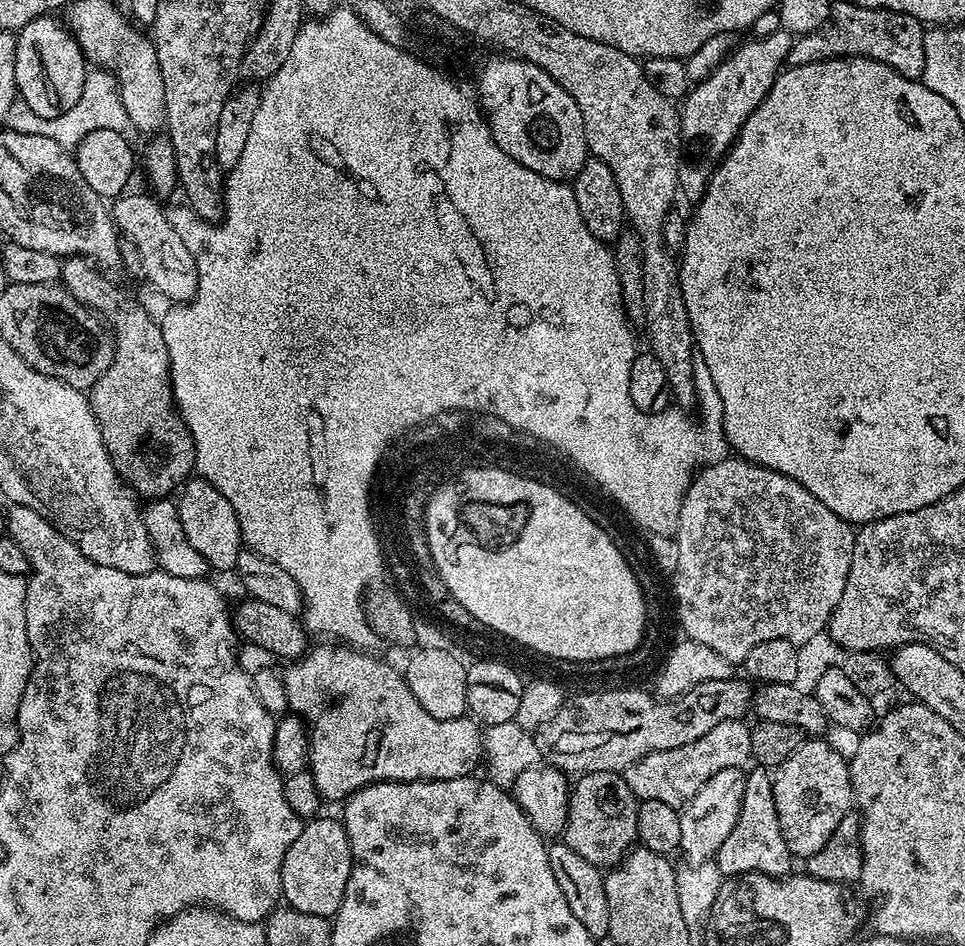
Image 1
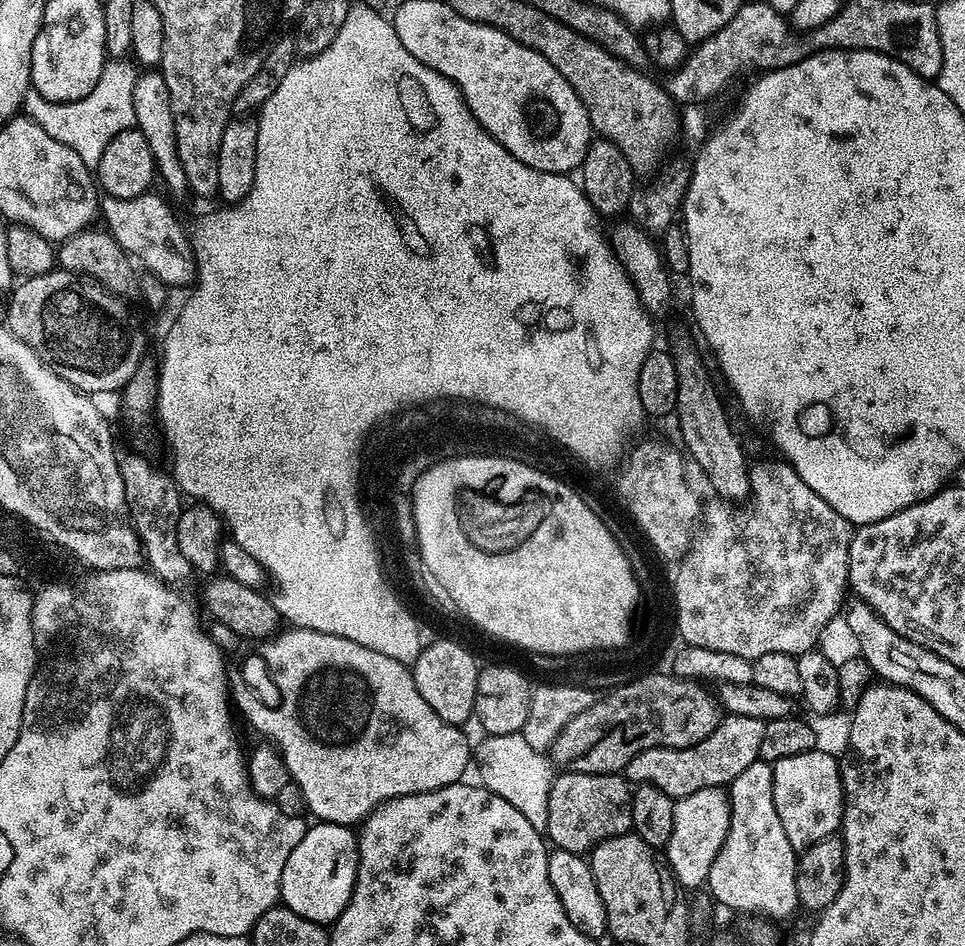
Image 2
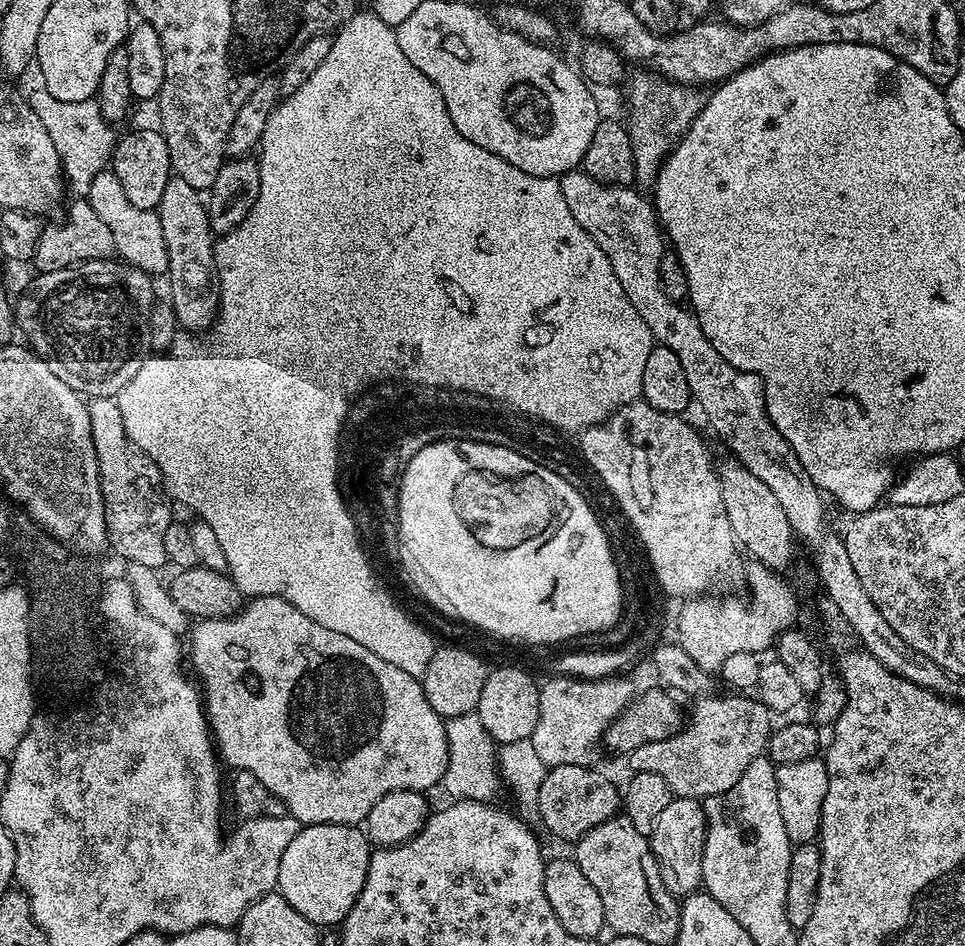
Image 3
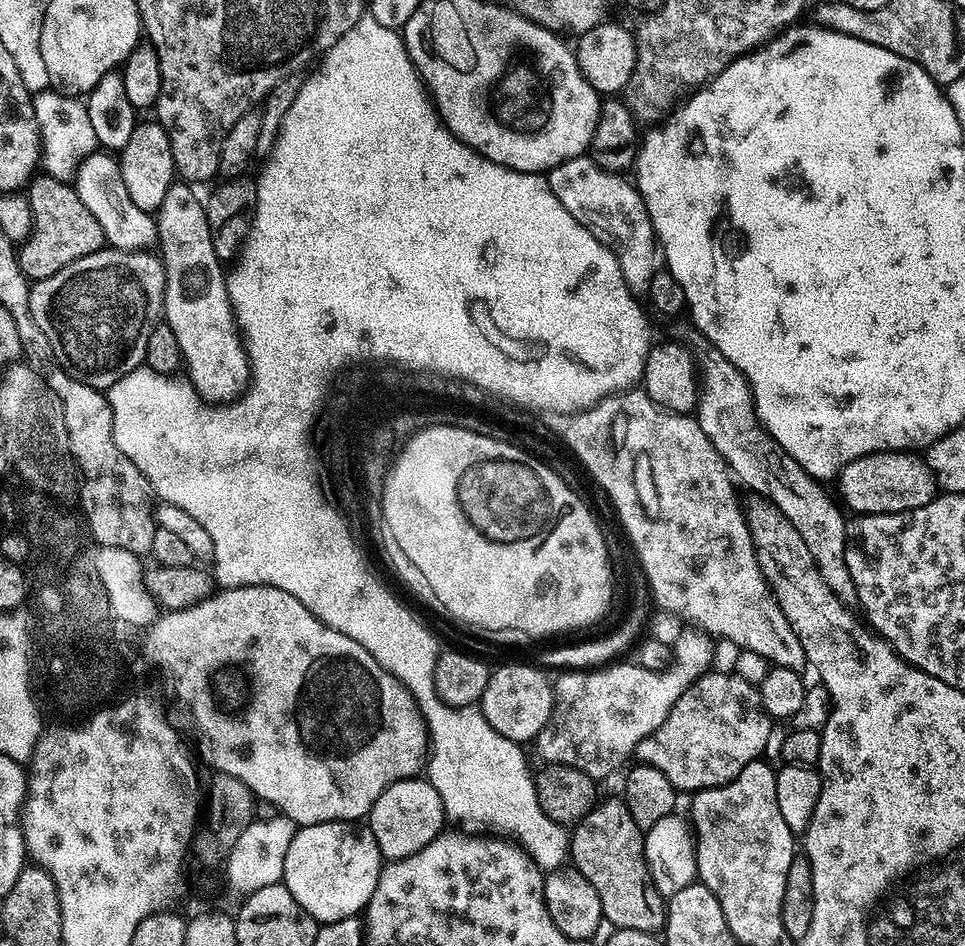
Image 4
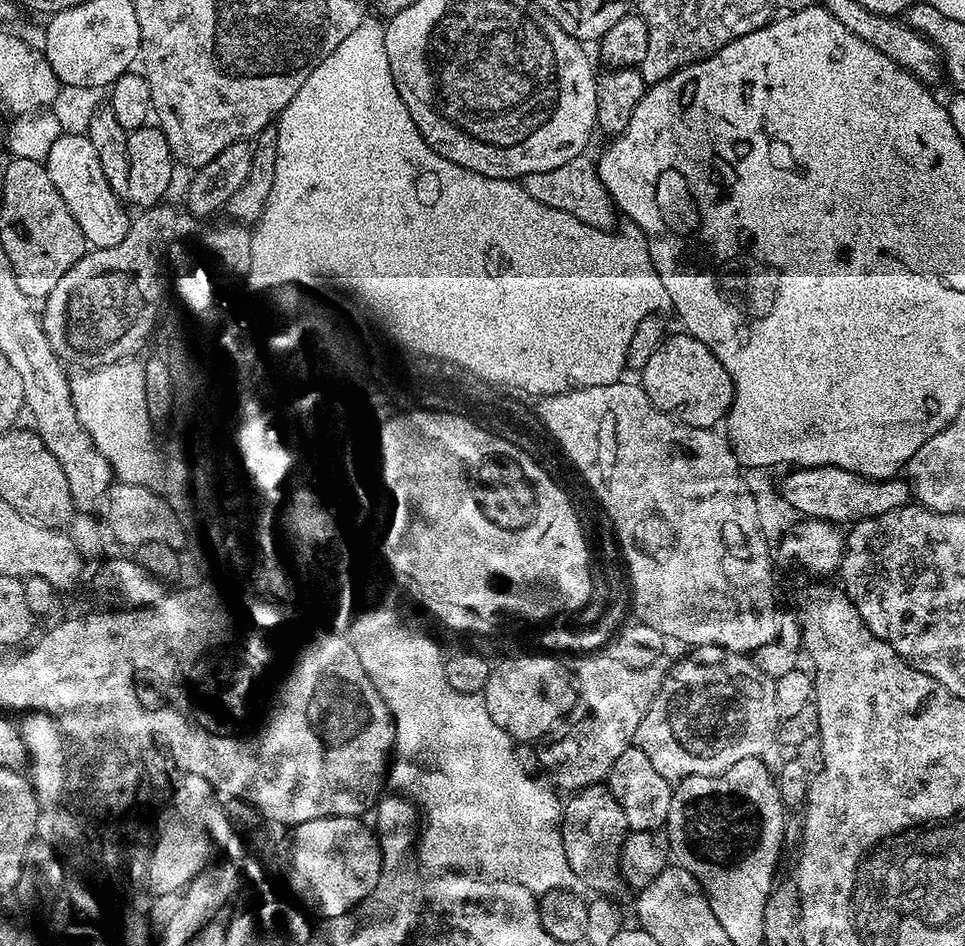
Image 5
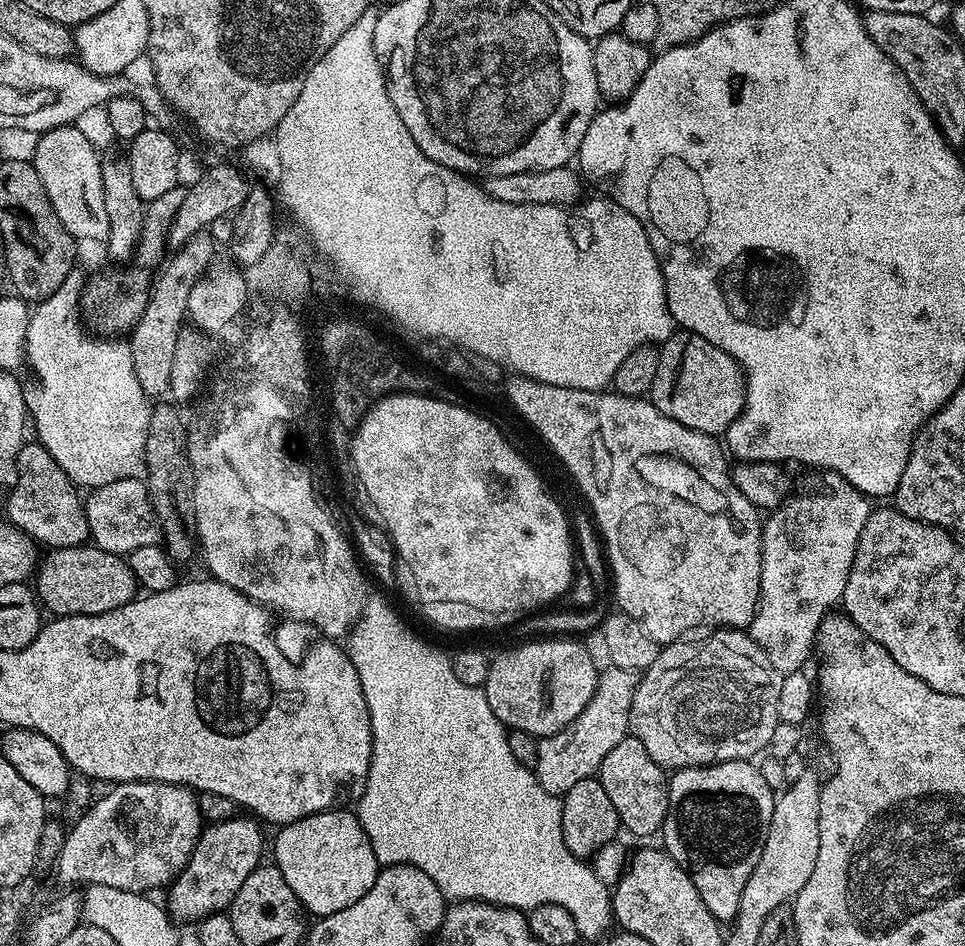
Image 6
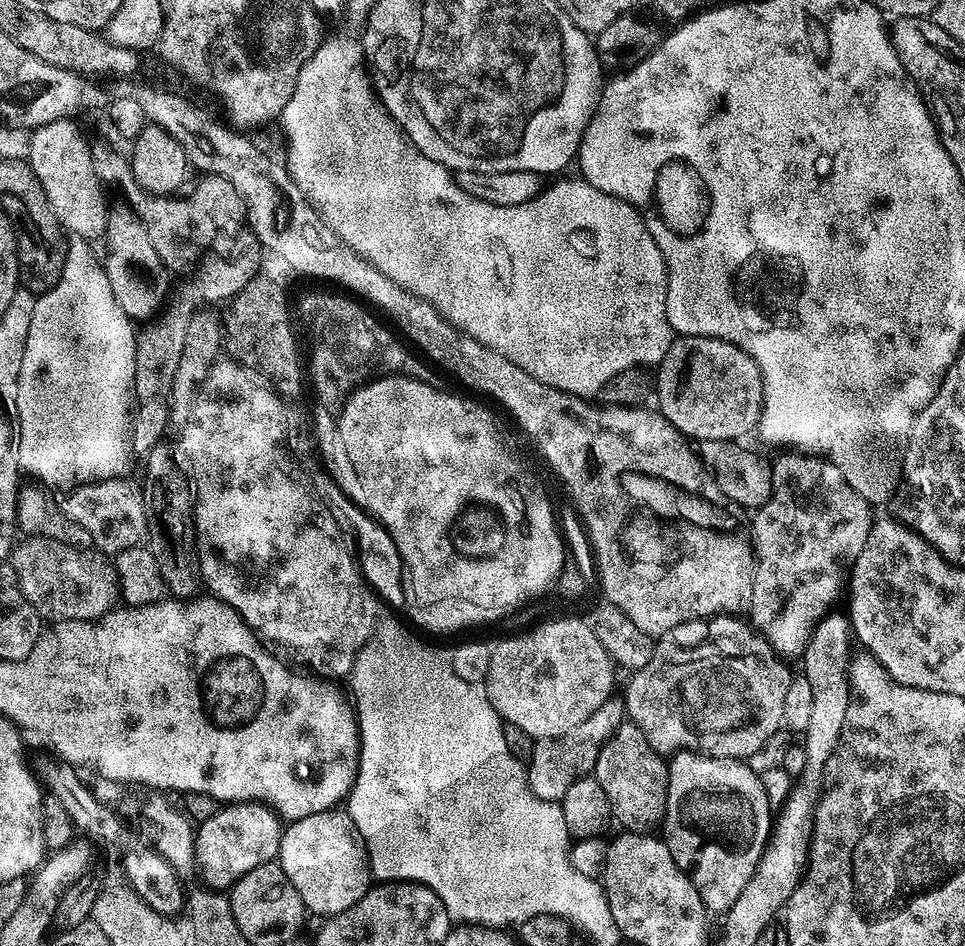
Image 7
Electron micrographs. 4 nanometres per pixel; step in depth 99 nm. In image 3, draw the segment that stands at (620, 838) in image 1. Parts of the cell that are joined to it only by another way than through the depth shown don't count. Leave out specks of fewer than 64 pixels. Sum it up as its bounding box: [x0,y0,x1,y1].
[535,765,621,842]

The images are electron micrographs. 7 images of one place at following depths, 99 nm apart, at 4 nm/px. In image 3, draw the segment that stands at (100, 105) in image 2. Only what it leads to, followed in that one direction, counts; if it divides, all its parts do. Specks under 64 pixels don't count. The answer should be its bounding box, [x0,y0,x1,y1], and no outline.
[28,87,116,197]

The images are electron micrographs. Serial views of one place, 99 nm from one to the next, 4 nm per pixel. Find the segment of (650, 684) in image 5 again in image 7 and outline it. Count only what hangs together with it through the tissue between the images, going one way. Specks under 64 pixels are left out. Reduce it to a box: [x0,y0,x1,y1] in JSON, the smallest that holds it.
[526,698,626,803]

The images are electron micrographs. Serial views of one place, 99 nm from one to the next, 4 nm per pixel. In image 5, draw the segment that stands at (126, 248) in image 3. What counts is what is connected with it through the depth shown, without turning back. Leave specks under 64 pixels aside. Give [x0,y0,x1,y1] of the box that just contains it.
[46,134,130,248]

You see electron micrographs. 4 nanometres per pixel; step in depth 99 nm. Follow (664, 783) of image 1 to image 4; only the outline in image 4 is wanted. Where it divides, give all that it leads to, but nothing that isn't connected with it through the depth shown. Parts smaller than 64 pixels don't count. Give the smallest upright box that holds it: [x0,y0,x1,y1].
[634,671,774,794]

